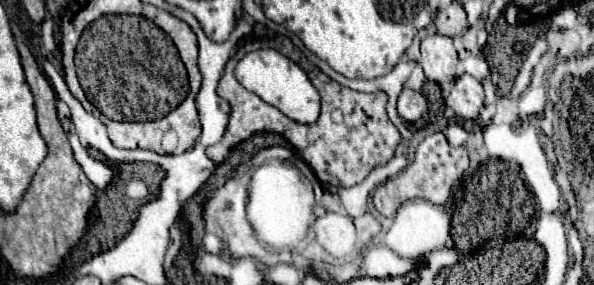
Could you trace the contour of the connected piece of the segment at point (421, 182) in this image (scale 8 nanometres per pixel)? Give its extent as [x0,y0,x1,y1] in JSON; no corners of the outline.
[373,132,469,217]

